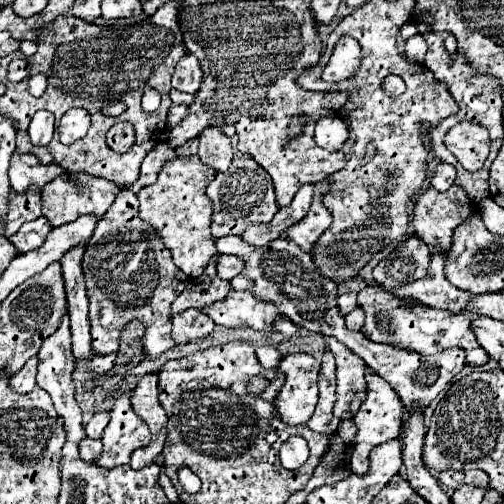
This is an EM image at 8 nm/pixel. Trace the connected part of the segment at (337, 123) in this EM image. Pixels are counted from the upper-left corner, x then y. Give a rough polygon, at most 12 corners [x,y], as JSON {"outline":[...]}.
{"outline":[[340,117],[316,121],[316,145],[340,151],[348,125]]}

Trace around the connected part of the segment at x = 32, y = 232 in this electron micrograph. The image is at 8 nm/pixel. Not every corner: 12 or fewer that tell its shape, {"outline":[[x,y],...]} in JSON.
{"outline":[[38,217],[10,237],[18,253],[38,249],[50,231],[50,221]]}

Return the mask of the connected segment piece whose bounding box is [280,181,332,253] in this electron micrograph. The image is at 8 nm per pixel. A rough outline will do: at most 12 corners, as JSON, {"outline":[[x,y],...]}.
{"outline":[[326,181],[316,183],[308,215],[280,233],[306,253],[330,227],[330,211],[322,203]]}

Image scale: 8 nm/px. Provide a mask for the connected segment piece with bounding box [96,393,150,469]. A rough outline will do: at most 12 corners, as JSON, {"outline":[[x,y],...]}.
{"outline":[[130,393],[118,397],[104,429],[96,465],[130,463],[150,443],[148,425],[132,411]]}

